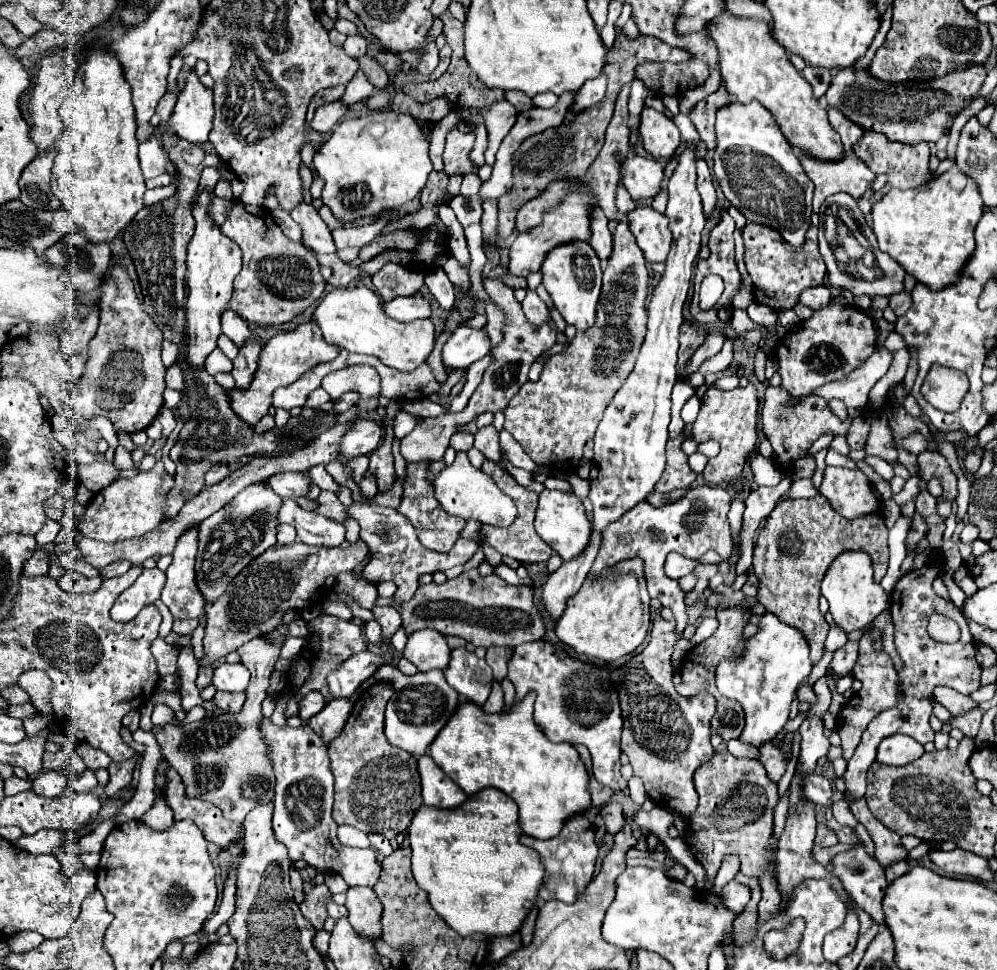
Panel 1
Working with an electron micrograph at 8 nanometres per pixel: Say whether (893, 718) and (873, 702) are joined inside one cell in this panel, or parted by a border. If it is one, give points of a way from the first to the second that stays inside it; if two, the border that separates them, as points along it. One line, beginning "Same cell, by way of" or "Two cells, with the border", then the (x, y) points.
Two cells, with the border (860, 742), (865, 729), (871, 724), (871, 721), (874, 721), (875, 717), (878, 717), (884, 710), (895, 708), (899, 701), (902, 700), (898, 672)

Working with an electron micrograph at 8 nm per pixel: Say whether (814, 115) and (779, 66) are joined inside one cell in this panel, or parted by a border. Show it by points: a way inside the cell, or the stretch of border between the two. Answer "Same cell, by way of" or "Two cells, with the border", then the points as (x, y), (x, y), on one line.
Same cell, by way of (801, 89)

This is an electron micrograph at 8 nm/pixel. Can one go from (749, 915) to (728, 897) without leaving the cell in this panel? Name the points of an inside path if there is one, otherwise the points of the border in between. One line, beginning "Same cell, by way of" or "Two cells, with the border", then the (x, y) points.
Two cells, with the border (734, 880), (737, 883), (742, 883), (742, 885), (747, 885), (750, 891), (752, 891), (751, 900), (747, 907), (745, 907), (743, 912), (736, 915)

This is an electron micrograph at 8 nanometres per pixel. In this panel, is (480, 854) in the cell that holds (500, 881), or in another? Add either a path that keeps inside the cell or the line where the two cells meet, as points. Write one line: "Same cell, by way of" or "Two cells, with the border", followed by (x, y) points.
Same cell, by way of (494, 867)

